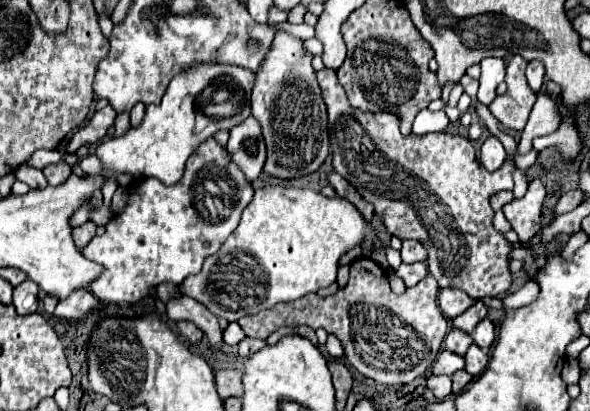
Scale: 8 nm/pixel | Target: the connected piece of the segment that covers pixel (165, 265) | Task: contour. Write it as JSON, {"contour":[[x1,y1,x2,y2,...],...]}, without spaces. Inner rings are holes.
{"contour":[[213,138,203,142,199,146,199,150,189,158,185,174,177,184,165,186,157,178,143,178,135,186,131,186,127,208,117,212,107,222,107,228,105,228,103,236,95,236,81,250,89,260,105,266,105,272,91,284,91,292,103,302,135,304,135,302,143,300,145,296,149,296,149,292,153,288,157,288,159,284,163,284,163,282,171,282,171,284,179,286,187,276,201,272,205,258,215,254,221,248,221,244,237,228,241,212,251,202,251,198,253,198,253,188,245,180,243,172,231,162,227,150,221,148],[211,164,217,166,219,170,205,170],[205,182,217,182,217,184,221,182,219,184,221,186,219,196,217,196,217,190,215,190,215,198,213,198,205,190]]}

